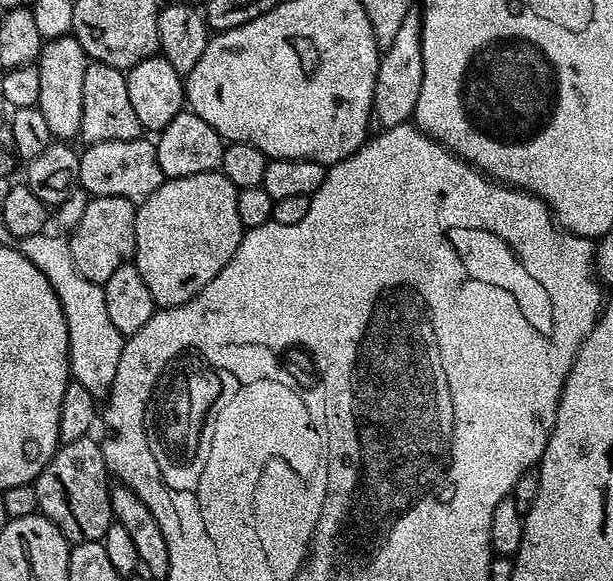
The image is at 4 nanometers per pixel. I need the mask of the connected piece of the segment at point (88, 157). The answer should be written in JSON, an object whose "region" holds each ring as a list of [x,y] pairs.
{"region":[[[140,136],[133,140],[105,140],[93,142],[79,155],[79,186],[88,190],[88,195],[100,198],[101,196],[121,196],[125,200],[136,204],[144,202],[165,181],[161,172],[161,164],[157,164],[157,152],[154,141],[150,137]]]}

